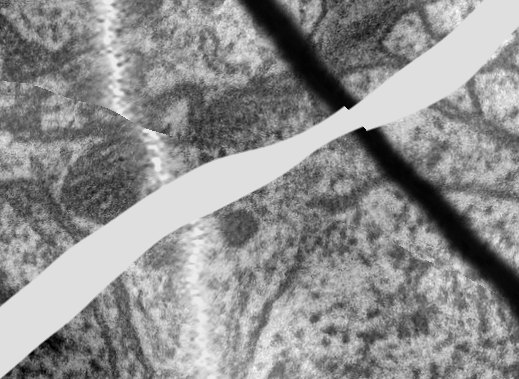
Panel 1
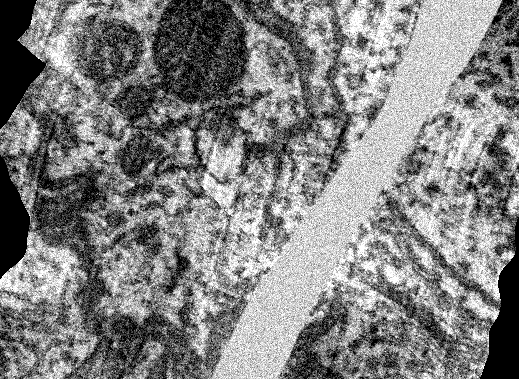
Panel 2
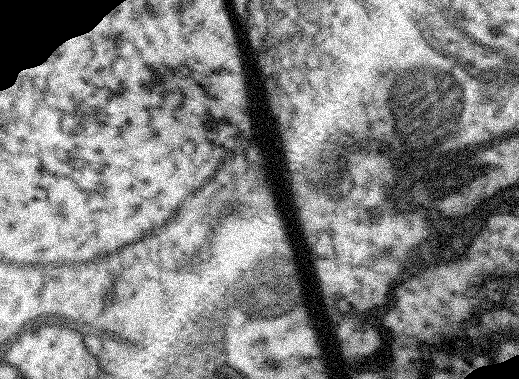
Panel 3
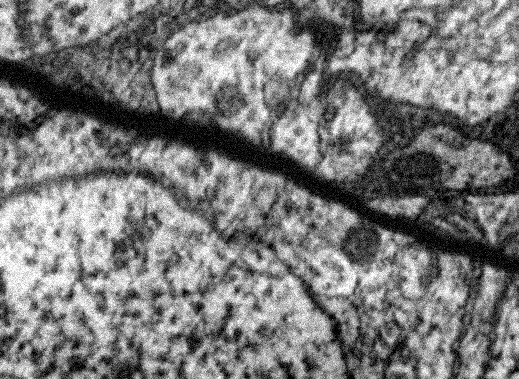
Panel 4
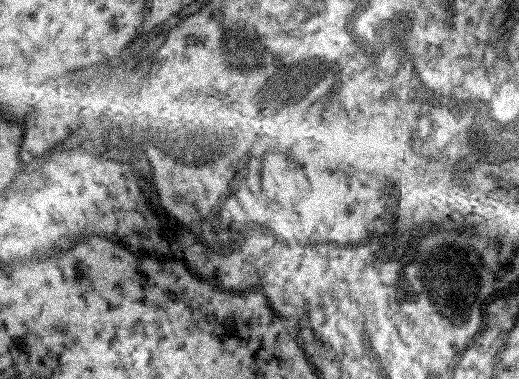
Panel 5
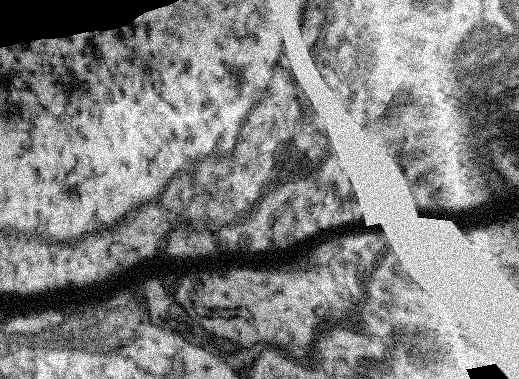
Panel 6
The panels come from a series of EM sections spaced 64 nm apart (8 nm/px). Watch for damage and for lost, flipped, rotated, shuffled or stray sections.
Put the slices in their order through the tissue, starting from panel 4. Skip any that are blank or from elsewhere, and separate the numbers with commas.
4, 1, 3, 6, 5, 2

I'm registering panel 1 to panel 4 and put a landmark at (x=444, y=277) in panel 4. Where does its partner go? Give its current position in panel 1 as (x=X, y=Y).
(x=158, y=299)

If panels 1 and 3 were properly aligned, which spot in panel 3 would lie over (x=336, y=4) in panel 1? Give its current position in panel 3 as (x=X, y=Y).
(x=218, y=363)

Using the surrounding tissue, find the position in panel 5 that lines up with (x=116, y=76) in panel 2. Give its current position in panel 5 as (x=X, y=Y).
(x=265, y=62)

